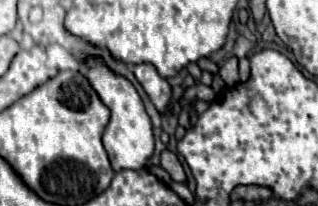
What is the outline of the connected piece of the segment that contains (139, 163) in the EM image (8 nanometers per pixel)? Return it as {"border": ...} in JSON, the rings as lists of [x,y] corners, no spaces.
{"border":[[[88,59],[86,67],[88,67],[88,73],[86,73],[88,81],[92,83],[96,93],[100,95],[102,103],[112,113],[110,121],[104,129],[102,141],[104,141],[104,147],[108,151],[108,157],[110,157],[110,163],[112,163],[114,171],[142,169],[154,153],[154,135],[152,135],[150,117],[144,109],[144,103],[142,103],[138,91],[134,89],[134,85],[128,79],[112,73],[100,59]]]}

